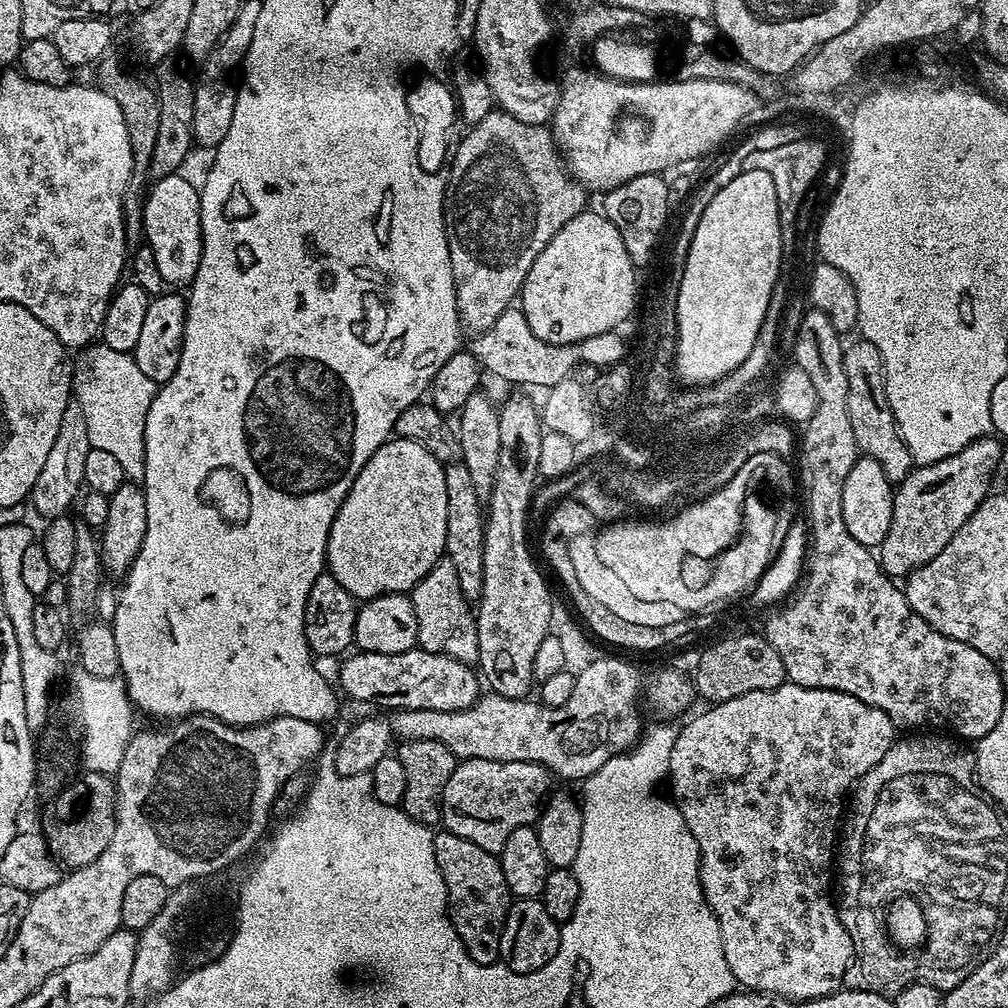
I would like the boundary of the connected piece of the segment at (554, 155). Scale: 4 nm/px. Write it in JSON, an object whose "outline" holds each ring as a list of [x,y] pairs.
{"outline":[[[493,110],[486,114],[486,118],[482,118],[467,130],[469,132],[465,136],[463,133],[459,137],[456,154],[450,161],[448,190],[444,193],[444,225],[448,235],[448,266],[454,270],[454,286],[456,287],[460,323],[467,331],[469,328],[472,334],[479,334],[490,331],[494,322],[498,322],[498,318],[502,318],[502,314],[513,307],[514,301],[520,295],[520,288],[524,285],[526,274],[530,274],[530,266],[534,266],[534,258],[538,258],[538,254],[542,254],[542,250],[546,250],[546,242],[550,242],[550,238],[554,238],[554,234],[558,234],[558,230],[562,230],[562,226],[566,226],[566,222],[570,222],[570,218],[585,211],[587,204],[584,203],[587,202],[589,193],[584,185],[569,172],[551,127],[530,122],[518,122],[518,118],[514,118],[510,114]]]}

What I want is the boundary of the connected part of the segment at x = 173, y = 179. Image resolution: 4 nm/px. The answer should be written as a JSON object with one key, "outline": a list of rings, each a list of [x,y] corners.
{"outline":[[[184,174],[159,177],[149,187],[144,208],[144,239],[146,247],[154,250],[154,262],[158,262],[165,285],[187,285],[194,279],[204,253],[200,193]]]}

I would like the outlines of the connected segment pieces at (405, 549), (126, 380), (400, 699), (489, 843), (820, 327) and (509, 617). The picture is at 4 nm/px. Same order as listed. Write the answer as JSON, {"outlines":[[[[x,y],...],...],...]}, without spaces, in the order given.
{"outlines":[[[[390,438],[362,466],[350,494],[342,502],[328,539],[327,571],[331,572],[357,601],[372,600],[391,592],[411,593],[412,588],[445,555],[446,546],[446,478],[444,464],[430,450],[416,441]]],[[[103,342],[93,343],[83,349],[84,356],[74,368],[74,398],[86,414],[86,434],[90,434],[90,446],[107,450],[132,482],[144,479],[146,470],[146,414],[150,414],[150,402],[156,397],[157,384],[142,370],[138,370],[135,355],[130,352],[110,350]]],[[[419,646],[402,654],[356,650],[345,655],[340,662],[339,691],[345,697],[348,695],[368,704],[381,704],[387,710],[466,710],[482,695],[482,680],[473,665],[428,652]]],[[[486,758],[460,760],[440,799],[440,820],[449,832],[499,854],[506,838],[527,824],[535,825],[538,813],[549,795],[550,773],[534,762],[494,762]]],[[[809,307],[802,318],[801,326],[798,327],[796,345],[790,349],[791,355],[796,355],[794,364],[810,376],[811,385],[817,391],[817,408],[814,410],[813,416],[803,425],[804,437],[801,435],[798,440],[798,456],[800,454],[798,488],[802,496],[804,492],[804,508],[808,511],[806,521],[810,539],[803,575],[791,591],[791,595],[767,613],[769,616],[764,620],[762,635],[765,640],[770,642],[770,646],[774,646],[774,650],[778,650],[778,658],[782,658],[782,666],[791,683],[803,688],[825,688],[826,690],[838,690],[842,694],[850,694],[854,698],[882,710],[890,718],[890,722],[900,730],[904,730],[904,728],[912,728],[908,730],[943,730],[964,742],[978,741],[986,734],[990,734],[990,730],[994,730],[998,717],[1002,715],[1002,706],[1006,702],[1006,689],[1002,686],[997,661],[991,656],[974,650],[974,646],[966,646],[966,642],[958,642],[954,638],[943,636],[938,630],[934,630],[934,626],[930,626],[930,622],[923,620],[912,609],[910,602],[904,597],[903,587],[884,572],[879,559],[873,555],[869,548],[854,542],[854,538],[850,538],[850,530],[846,530],[846,522],[842,522],[842,482],[846,482],[846,474],[850,474],[850,466],[854,466],[854,462],[858,459],[858,449],[854,442],[854,429],[850,427],[850,410],[846,410],[845,345],[840,344],[840,340],[842,340],[842,336],[841,333],[834,330],[834,322],[830,322],[830,318],[826,318],[826,314],[822,314],[822,310]]],[[[512,396],[503,405],[499,405],[498,411],[500,413],[500,449],[498,449],[498,470],[496,475],[492,478],[492,491],[486,498],[486,519],[484,522],[484,585],[482,586],[482,594],[480,595],[478,603],[474,608],[474,615],[476,617],[476,629],[478,630],[478,672],[482,677],[483,683],[488,684],[493,693],[502,698],[514,698],[515,700],[525,699],[529,695],[528,692],[533,691],[534,681],[532,679],[532,671],[534,670],[534,658],[538,654],[538,646],[542,646],[542,638],[546,638],[550,634],[548,628],[552,624],[552,592],[548,589],[548,584],[544,581],[544,576],[540,573],[540,568],[536,565],[536,560],[532,557],[532,552],[528,549],[528,507],[532,504],[532,495],[536,492],[536,480],[540,476],[538,470],[538,458],[540,456],[540,448],[542,446],[542,434],[545,429],[542,427],[540,418],[540,408],[528,396]]]]}

